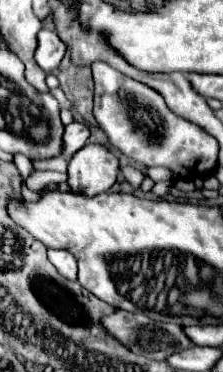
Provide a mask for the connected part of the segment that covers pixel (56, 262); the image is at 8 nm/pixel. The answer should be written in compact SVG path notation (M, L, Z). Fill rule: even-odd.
M49 250L49 262L69 280L77 280L77 262L67 250Z

